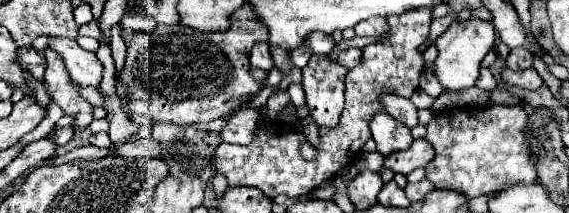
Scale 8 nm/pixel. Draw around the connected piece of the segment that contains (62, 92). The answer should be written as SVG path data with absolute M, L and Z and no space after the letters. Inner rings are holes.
M46 49L46 85L52 101L64 111L64 115L72 115L74 123L72 129L78 133L90 125L92 117L92 105L78 95L78 89L70 85L70 75L64 69L62 59L50 49Z

